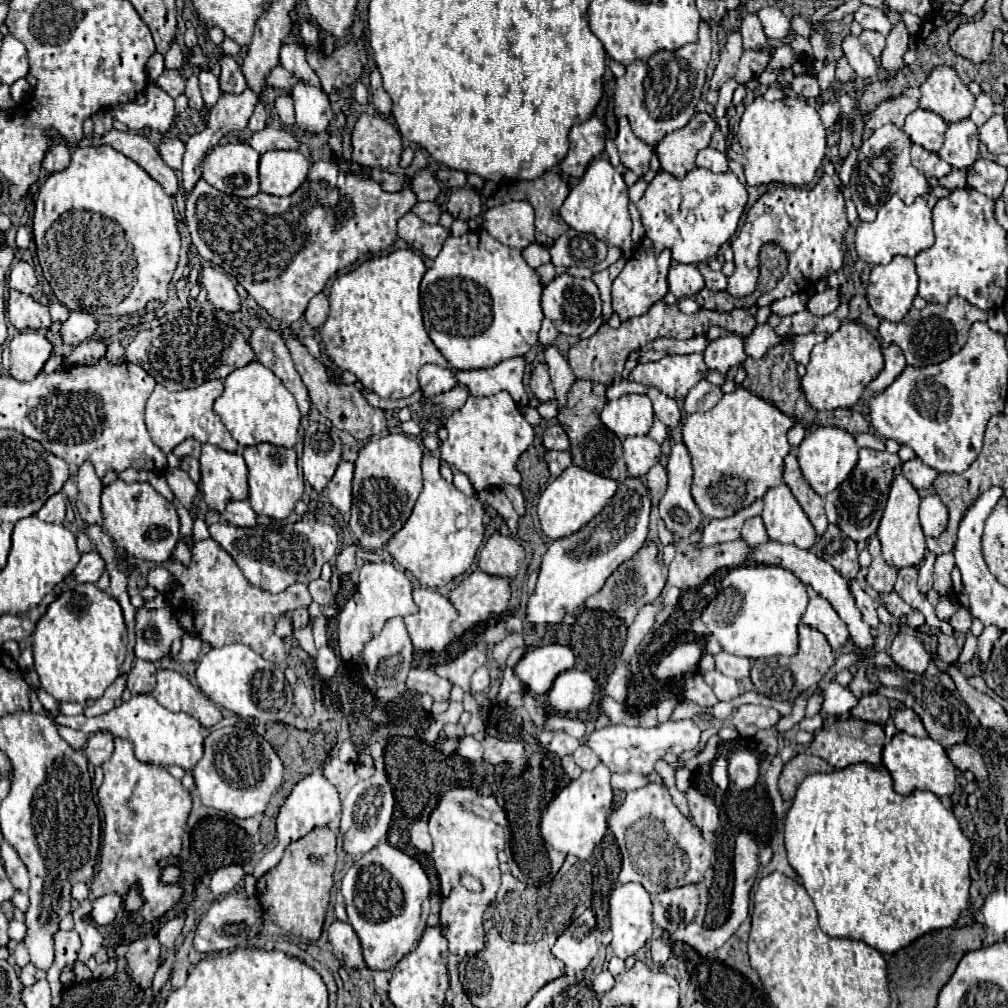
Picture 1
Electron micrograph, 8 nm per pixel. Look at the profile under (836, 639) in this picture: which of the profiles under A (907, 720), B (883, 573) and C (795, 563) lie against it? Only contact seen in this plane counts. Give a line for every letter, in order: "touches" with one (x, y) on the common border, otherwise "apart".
A: apart
B: apart
C: touches (836, 612)

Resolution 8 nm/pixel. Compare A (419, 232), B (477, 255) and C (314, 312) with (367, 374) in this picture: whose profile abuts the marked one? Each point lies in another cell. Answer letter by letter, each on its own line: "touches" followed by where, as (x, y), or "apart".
A: touches (416, 251)
B: touches (424, 324)
C: touches (328, 310)

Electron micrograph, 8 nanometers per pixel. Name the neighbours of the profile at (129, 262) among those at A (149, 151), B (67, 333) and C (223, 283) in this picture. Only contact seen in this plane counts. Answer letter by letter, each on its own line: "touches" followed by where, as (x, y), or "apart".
A: touches (138, 165)
B: touches (82, 310)
C: apart

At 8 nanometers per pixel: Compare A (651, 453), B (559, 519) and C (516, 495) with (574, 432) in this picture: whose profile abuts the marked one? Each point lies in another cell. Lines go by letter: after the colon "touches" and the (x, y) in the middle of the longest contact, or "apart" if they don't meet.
A: touches (624, 460)
B: touches (595, 472)
C: apart

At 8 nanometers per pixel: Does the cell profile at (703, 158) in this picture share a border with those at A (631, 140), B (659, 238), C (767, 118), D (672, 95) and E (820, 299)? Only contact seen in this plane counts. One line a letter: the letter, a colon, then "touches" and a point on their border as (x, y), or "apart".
A: apart
B: touches (711, 170)
C: apart
D: apart
E: apart

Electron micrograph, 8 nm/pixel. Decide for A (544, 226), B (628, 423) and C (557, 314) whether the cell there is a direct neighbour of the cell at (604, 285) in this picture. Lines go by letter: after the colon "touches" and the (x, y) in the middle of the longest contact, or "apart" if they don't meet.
A: apart
B: apart
C: touches (599, 295)

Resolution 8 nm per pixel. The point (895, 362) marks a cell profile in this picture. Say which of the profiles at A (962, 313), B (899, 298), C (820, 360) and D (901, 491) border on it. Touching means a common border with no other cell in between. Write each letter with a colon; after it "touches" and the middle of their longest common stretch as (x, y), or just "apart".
A: touches (900, 349)
B: apart
C: touches (882, 368)
D: apart

